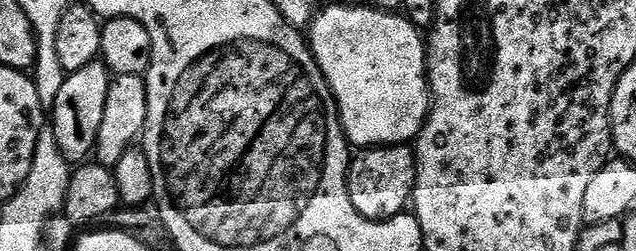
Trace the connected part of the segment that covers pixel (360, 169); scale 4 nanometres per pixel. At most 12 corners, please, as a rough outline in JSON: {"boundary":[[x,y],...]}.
{"boundary":[[414,149],[358,151],[347,179],[363,218],[392,220],[410,207]]}

